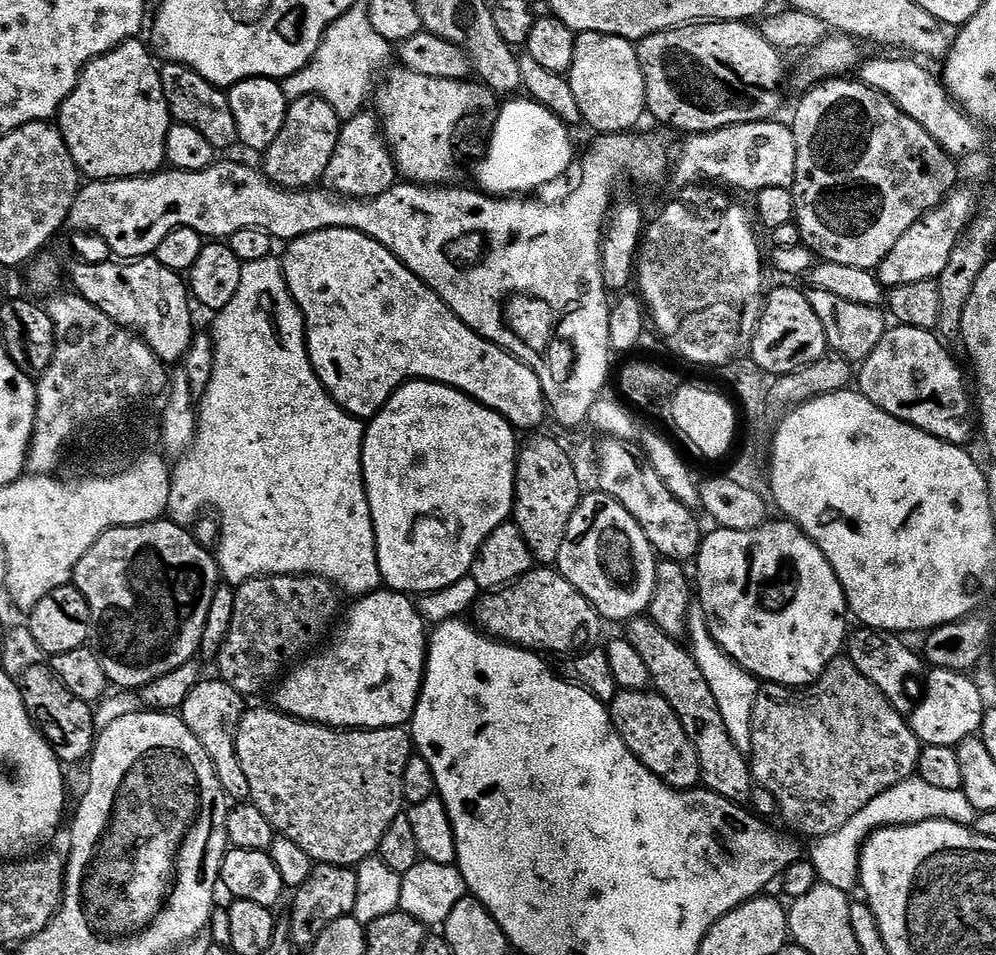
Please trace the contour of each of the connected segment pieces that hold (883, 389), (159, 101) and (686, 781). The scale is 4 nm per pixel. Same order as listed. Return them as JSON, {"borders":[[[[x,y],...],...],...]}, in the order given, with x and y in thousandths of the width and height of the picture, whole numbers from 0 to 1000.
{"borders":[[[[896,341],[889,347],[882,362],[861,385],[861,409],[879,425],[908,444],[915,444],[927,452],[933,452],[944,461],[954,465],[967,466],[972,457],[972,440],[968,435],[972,431],[972,415],[968,412],[968,398],[960,386],[952,369],[940,357],[939,347],[931,343],[910,343]]],[[[134,40],[89,65],[76,92],[60,112],[58,133],[64,151],[72,169],[89,190],[132,188],[135,184],[152,184],[166,175],[165,150],[171,133],[171,118],[158,68],[153,68],[154,55],[148,45],[141,44]]],[[[627,723],[613,734],[612,745],[618,765],[627,773],[627,779],[639,791],[647,803],[662,813],[668,821],[679,827],[695,827],[704,820],[703,799],[691,771],[679,752],[670,733],[662,727],[647,729],[635,723]]]]}

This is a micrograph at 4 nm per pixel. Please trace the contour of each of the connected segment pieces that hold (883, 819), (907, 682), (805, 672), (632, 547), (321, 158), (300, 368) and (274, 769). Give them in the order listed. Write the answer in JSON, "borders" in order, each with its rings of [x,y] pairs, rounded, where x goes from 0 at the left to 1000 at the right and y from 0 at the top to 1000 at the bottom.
{"borders":[[[[913,815],[902,823],[882,831],[878,840],[873,840],[852,861],[837,874],[824,876],[815,888],[813,904],[819,908],[811,916],[813,930],[818,937],[832,940],[843,940],[853,930],[853,919],[863,909],[863,889],[868,880],[884,867],[905,867],[907,863],[925,863],[931,859],[945,861],[953,859],[956,863],[979,864],[981,857],[980,846],[974,844],[968,828],[941,827],[929,817]]],[[[879,660],[872,661],[867,665],[871,666],[856,665],[853,673],[850,675],[849,683],[854,690],[855,696],[895,735],[897,741],[899,741],[905,750],[909,752],[915,751],[916,745],[919,743],[922,736],[922,730],[926,725],[926,713],[930,708],[929,692],[925,690],[921,684],[920,688],[919,685],[904,671],[907,669],[901,668],[899,665],[885,664]]],[[[788,547],[788,549],[768,548],[766,552],[760,553],[753,558],[729,557],[726,564],[719,571],[717,576],[712,576],[711,571],[704,571],[702,578],[697,583],[699,591],[699,607],[697,603],[697,624],[703,627],[703,641],[707,644],[707,653],[711,657],[711,662],[715,665],[715,670],[720,674],[722,682],[730,687],[736,695],[742,697],[746,703],[754,706],[760,713],[772,712],[775,716],[788,716],[791,720],[807,720],[818,717],[823,707],[835,696],[848,682],[849,671],[852,669],[851,649],[853,642],[851,639],[851,627],[847,624],[847,619],[831,590],[827,586],[827,581],[821,576],[821,572],[816,570],[798,549]]],[[[587,518],[579,530],[578,537],[572,542],[564,568],[560,598],[578,615],[578,619],[592,629],[598,642],[607,650],[634,651],[646,646],[654,638],[661,602],[661,582],[649,563],[647,552],[615,519],[597,518]]],[[[301,101],[292,106],[283,140],[279,140],[269,158],[264,160],[265,183],[285,199],[309,199],[312,193],[320,194],[327,174],[331,174],[331,165],[335,165],[342,133],[341,120],[322,101]]],[[[268,270],[266,272],[251,273],[246,275],[241,282],[241,294],[239,295],[239,304],[235,308],[235,312],[231,312],[229,319],[219,328],[216,328],[215,334],[217,335],[213,339],[211,345],[211,351],[213,353],[213,361],[215,362],[215,387],[211,392],[211,400],[207,404],[204,415],[199,419],[199,439],[197,441],[197,462],[193,465],[193,469],[190,471],[189,476],[184,479],[181,484],[183,486],[176,487],[172,491],[173,508],[171,509],[171,521],[168,539],[173,542],[179,542],[184,536],[203,536],[199,538],[205,538],[210,532],[216,543],[220,548],[220,566],[219,577],[221,576],[221,582],[219,580],[219,599],[222,604],[225,603],[233,610],[233,614],[240,614],[248,612],[250,607],[260,607],[266,603],[303,603],[306,605],[320,605],[329,608],[330,612],[336,614],[342,621],[350,620],[353,626],[360,626],[362,624],[369,624],[371,621],[379,619],[383,615],[384,608],[382,605],[382,594],[380,593],[380,584],[378,583],[378,564],[376,563],[376,551],[373,550],[373,539],[371,538],[371,530],[369,529],[369,523],[365,516],[365,493],[363,492],[363,475],[365,474],[365,454],[366,449],[363,447],[362,441],[358,440],[356,436],[349,435],[340,423],[336,423],[333,420],[332,415],[325,408],[324,402],[317,394],[317,390],[313,386],[313,380],[309,374],[309,362],[307,359],[307,345],[305,342],[305,331],[301,327],[301,321],[294,314],[293,310],[289,306],[289,297],[285,293],[285,282],[282,273],[276,270]]],[[[270,741],[246,745],[235,772],[237,796],[249,820],[252,841],[282,876],[293,880],[318,906],[337,905],[333,907],[341,911],[349,911],[352,905],[364,906],[369,901],[365,892],[379,895],[373,884],[378,880],[384,882],[382,871],[388,873],[386,863],[391,863],[390,859],[397,861],[403,853],[406,807],[416,791],[413,770],[405,761],[384,762],[378,770],[361,764],[334,764]]]]}

